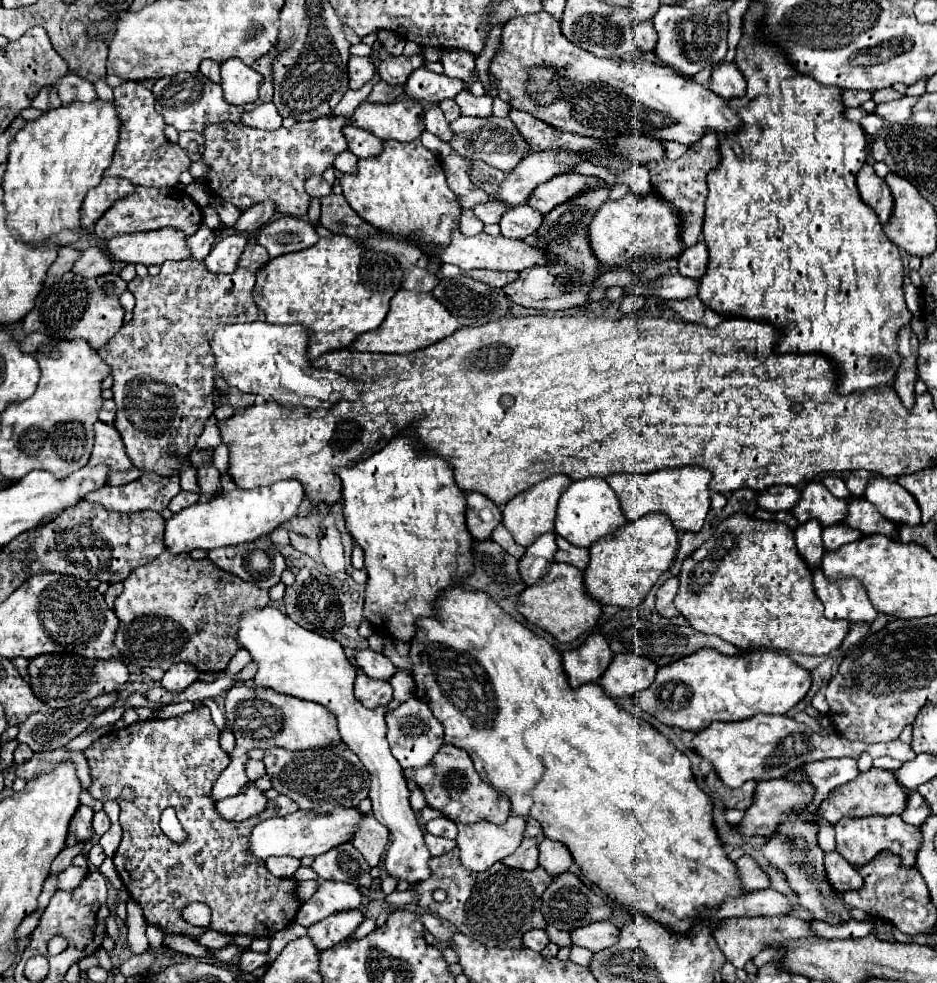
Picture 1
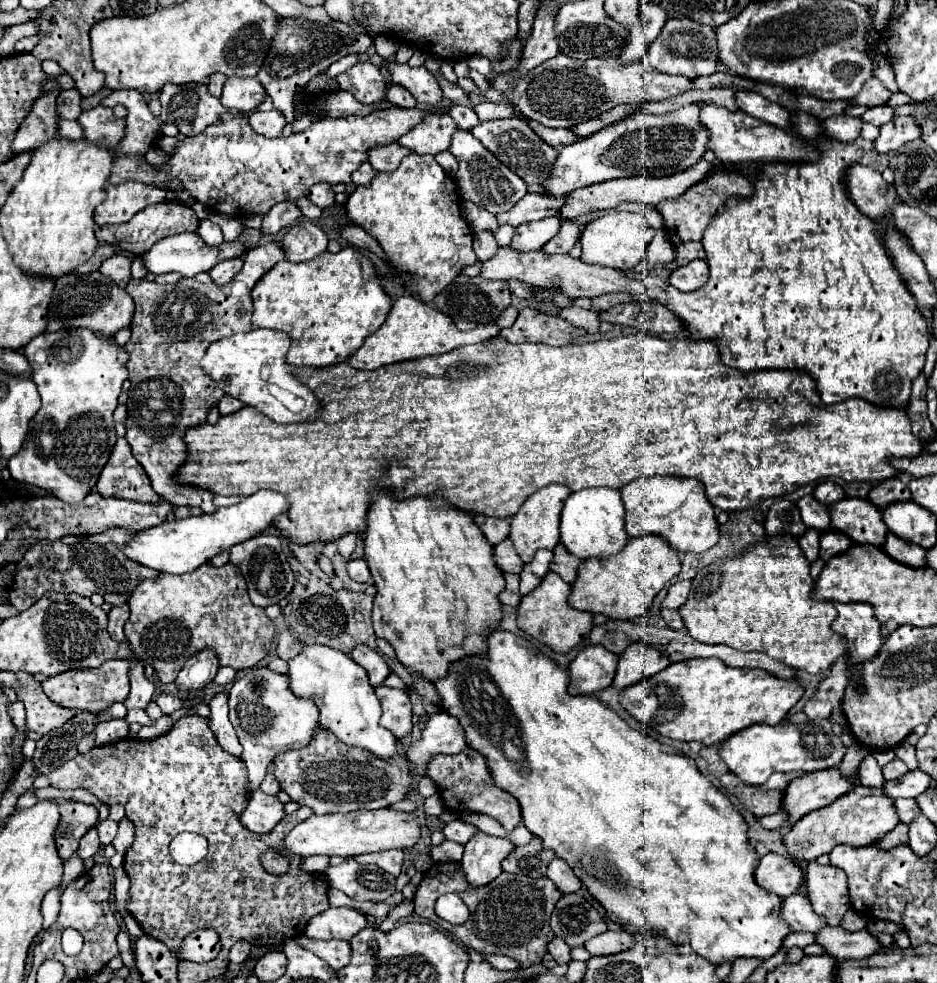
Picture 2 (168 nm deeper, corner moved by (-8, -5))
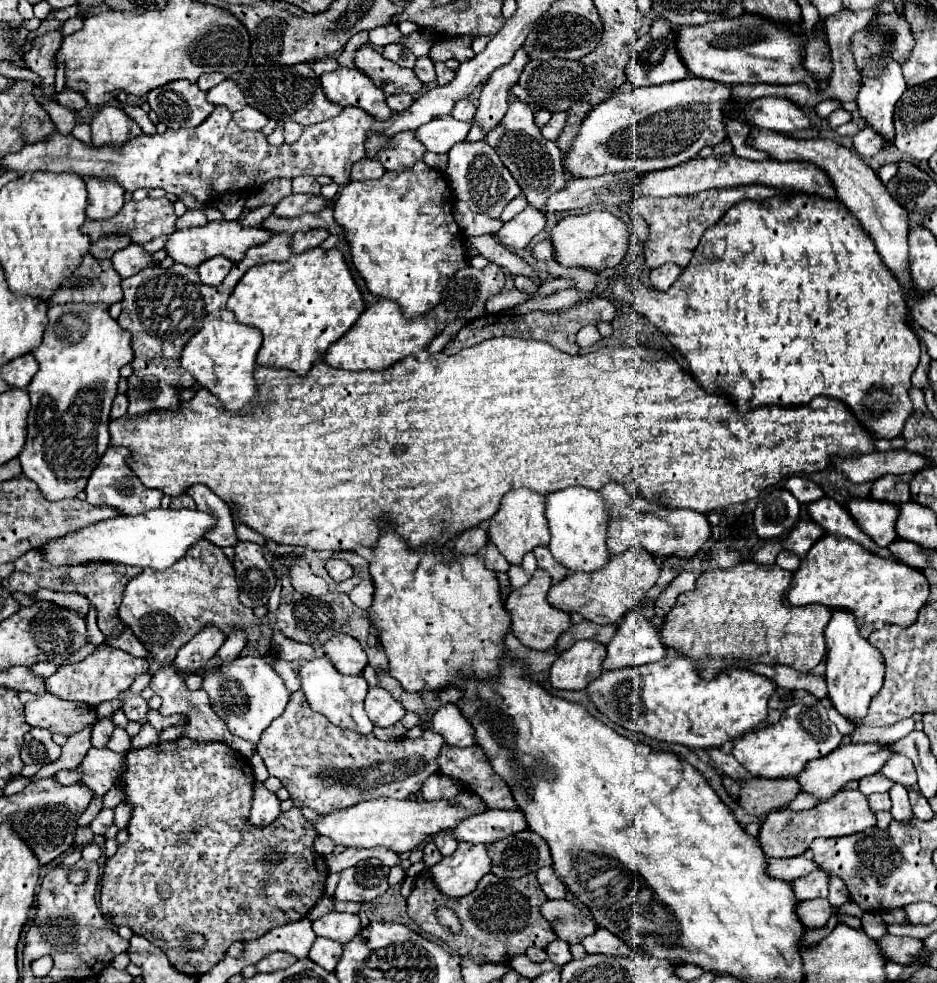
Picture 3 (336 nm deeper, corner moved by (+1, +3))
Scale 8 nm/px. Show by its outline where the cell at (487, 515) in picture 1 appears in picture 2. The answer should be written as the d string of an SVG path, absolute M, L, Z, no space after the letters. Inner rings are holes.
M475 514L473 520L479 526L479 530L485 534L485 538L487 538L487 542L491 546L495 546L497 542L501 542L501 540L505 540L509 536L509 522L505 518L493 518L493 516L485 516L485 514Z

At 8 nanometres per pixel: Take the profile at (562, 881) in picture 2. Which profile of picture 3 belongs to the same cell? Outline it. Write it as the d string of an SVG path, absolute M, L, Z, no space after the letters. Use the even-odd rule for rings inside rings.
M550 866L538 870L538 882L540 882L542 892L550 900L562 900L562 898L566 898L566 886L560 882L560 878L554 874L554 870Z

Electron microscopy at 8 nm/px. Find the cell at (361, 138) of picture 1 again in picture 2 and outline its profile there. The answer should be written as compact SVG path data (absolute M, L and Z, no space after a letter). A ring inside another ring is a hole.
M397 142L387 144L387 146L377 146L369 150L369 164L377 170L377 172L391 172L393 168L399 166L399 162L411 154L411 150L399 146Z

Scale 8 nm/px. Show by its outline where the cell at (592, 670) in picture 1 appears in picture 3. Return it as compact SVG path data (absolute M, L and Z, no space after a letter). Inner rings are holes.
M580 640L550 668L550 684L558 690L584 690L592 680L602 674L606 646L594 640Z

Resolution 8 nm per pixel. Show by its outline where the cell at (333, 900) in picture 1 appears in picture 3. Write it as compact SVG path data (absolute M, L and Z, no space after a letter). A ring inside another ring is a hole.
M330 912L312 922L316 936L324 936L330 940L336 940L340 944L348 944L358 932L360 932L360 918L358 914L340 914Z

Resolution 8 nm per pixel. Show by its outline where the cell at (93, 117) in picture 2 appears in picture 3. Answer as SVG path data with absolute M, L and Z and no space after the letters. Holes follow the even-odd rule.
M104 106L90 122L92 126L92 144L100 148L100 144L124 144L124 140L132 140L132 136L140 136L140 126L130 120L120 108Z

